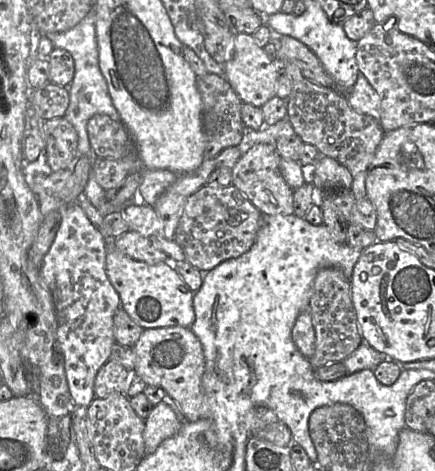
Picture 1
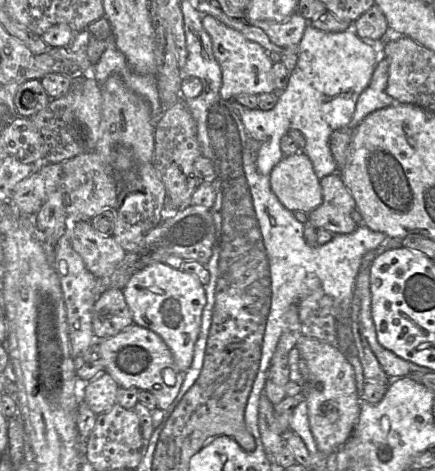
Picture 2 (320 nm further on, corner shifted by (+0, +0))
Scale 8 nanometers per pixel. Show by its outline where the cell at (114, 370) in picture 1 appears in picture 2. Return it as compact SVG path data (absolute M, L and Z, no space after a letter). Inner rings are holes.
M102 372L86 383L83 388L83 400L96 414L107 412L116 404L119 385L107 373Z

